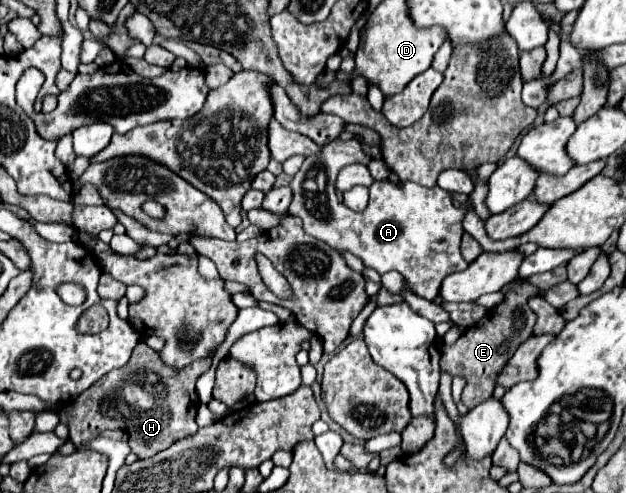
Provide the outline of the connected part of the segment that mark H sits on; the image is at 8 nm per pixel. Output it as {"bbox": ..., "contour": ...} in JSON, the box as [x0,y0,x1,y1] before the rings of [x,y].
{"bbox":[59,342,211,458],"contour":[[[139,342],[131,354],[131,362],[123,370],[111,370],[79,398],[59,410],[59,418],[69,424],[69,438],[79,448],[101,434],[103,430],[121,428],[129,434],[129,444],[139,458],[151,458],[161,450],[167,450],[181,438],[197,432],[195,414],[199,396],[195,392],[197,378],[211,368],[211,358],[199,360],[181,372],[165,366],[157,352]]]}

